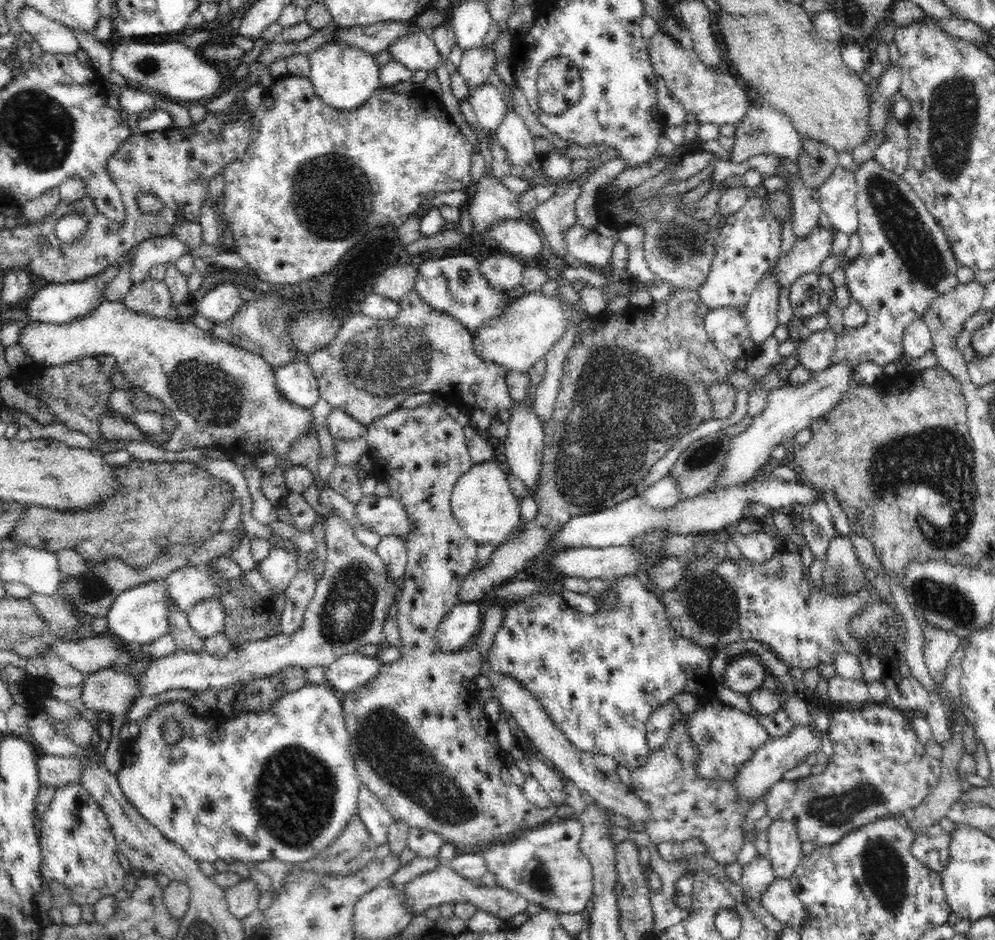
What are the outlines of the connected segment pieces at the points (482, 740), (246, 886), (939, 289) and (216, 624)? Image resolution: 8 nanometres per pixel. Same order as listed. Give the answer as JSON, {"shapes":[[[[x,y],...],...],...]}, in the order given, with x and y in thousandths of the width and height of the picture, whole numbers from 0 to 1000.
{"shapes":[[[[438,426],[420,434],[401,433],[378,445],[368,455],[370,484],[375,493],[372,505],[392,517],[392,528],[404,535],[414,562],[408,576],[409,603],[399,640],[402,700],[397,705],[385,706],[381,717],[371,728],[348,738],[343,747],[347,773],[352,782],[353,801],[363,834],[383,851],[396,870],[405,872],[414,881],[441,887],[448,897],[463,903],[472,900],[481,903],[481,900],[494,897],[496,893],[507,891],[521,883],[537,882],[557,872],[560,857],[554,855],[551,860],[541,860],[529,849],[525,837],[507,835],[503,819],[508,815],[509,800],[501,789],[496,769],[491,765],[471,765],[472,750],[478,748],[478,743],[471,732],[465,730],[464,723],[475,723],[485,717],[487,707],[484,702],[488,701],[511,643],[503,639],[490,645],[473,690],[451,697],[438,689],[437,670],[455,645],[462,640],[460,627],[479,591],[478,579],[469,572],[454,548],[452,538],[458,513],[475,496],[467,470],[466,450],[453,445],[445,428]]],[[[243,934],[239,940],[226,947],[226,957],[230,963],[231,971],[238,979],[251,974],[257,968],[262,952],[259,940],[251,934]]],[[[879,169],[867,173],[857,180],[857,183],[862,197],[860,220],[865,270],[850,285],[849,303],[854,307],[856,320],[862,321],[870,329],[871,344],[862,349],[850,347],[844,357],[840,356],[834,388],[852,384],[858,393],[871,385],[887,390],[907,378],[907,353],[911,351],[911,347],[917,340],[929,337],[939,318],[957,311],[962,305],[961,287],[965,281],[961,279],[960,270],[955,265],[956,260],[948,243],[941,236],[930,216],[921,207],[921,203],[914,194],[892,183]]],[[[219,635],[203,638],[188,651],[189,662],[197,674],[209,679],[227,666],[227,650]]]]}

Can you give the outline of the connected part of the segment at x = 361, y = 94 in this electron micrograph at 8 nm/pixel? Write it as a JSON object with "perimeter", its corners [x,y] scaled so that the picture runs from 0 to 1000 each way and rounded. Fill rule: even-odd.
{"perimeter":[[[328,44],[317,55],[311,57],[312,86],[316,90],[318,101],[327,112],[340,117],[356,117],[366,111],[382,91],[383,71],[377,57],[369,57],[358,49],[348,46]]]}

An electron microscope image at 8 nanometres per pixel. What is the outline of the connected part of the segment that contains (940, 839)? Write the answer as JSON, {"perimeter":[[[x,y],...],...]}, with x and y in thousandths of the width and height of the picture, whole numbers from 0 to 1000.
{"perimeter":[[[945,876],[922,885],[919,898],[917,898],[917,910],[933,921],[935,926],[947,929],[953,919],[953,902],[957,894],[957,885],[947,882]]]}

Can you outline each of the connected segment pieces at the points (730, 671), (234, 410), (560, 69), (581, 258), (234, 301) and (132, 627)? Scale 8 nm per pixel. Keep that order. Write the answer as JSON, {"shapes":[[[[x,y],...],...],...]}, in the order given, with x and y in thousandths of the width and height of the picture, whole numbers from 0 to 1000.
{"shapes":[[[[754,697],[739,699],[735,703],[732,703],[728,713],[728,729],[734,732],[736,735],[744,736],[752,739],[758,734],[767,731],[767,726],[770,719],[770,711],[767,707],[765,701],[760,702]]],[[[105,319],[84,338],[66,345],[28,344],[20,350],[17,366],[34,385],[45,389],[74,385],[95,377],[114,380],[120,394],[134,411],[162,426],[177,445],[178,454],[171,468],[165,472],[167,480],[213,476],[233,486],[239,483],[265,485],[277,482],[279,491],[275,501],[285,501],[288,498],[287,483],[316,451],[312,434],[301,434],[284,423],[277,412],[276,390],[261,378],[215,360],[211,353],[206,353],[191,341],[179,343],[139,334],[129,330],[121,320]]],[[[569,61],[553,62],[543,72],[540,93],[541,112],[551,122],[564,122],[585,102],[581,71]]],[[[577,237],[567,246],[567,255],[573,272],[582,281],[607,287],[613,282],[617,254]]],[[[219,301],[203,316],[195,332],[216,346],[229,343],[245,321],[239,302]]],[[[166,616],[146,619],[122,630],[108,651],[108,668],[127,683],[153,685],[169,673],[169,636],[171,635]]]]}

